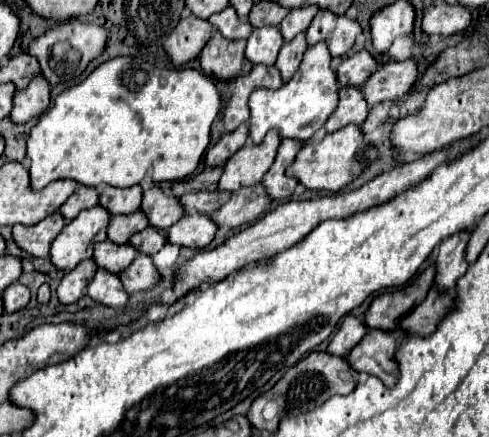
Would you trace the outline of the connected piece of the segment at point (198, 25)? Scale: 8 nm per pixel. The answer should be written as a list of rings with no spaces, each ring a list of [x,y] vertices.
[[[188,16],[180,20],[172,34],[164,40],[164,50],[172,64],[180,68],[182,64],[198,58],[210,36],[212,24],[208,20],[196,20],[196,16]]]

